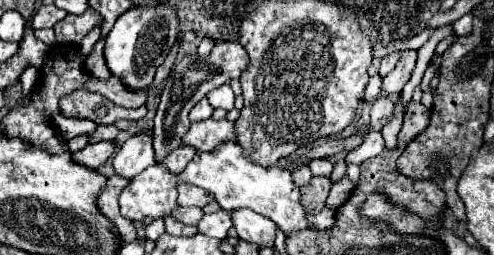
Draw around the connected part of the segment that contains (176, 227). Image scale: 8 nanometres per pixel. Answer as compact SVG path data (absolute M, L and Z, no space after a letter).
M172 217L164 219L164 227L166 227L168 235L196 235L198 233L198 229L194 225L184 225L180 221L174 221Z

